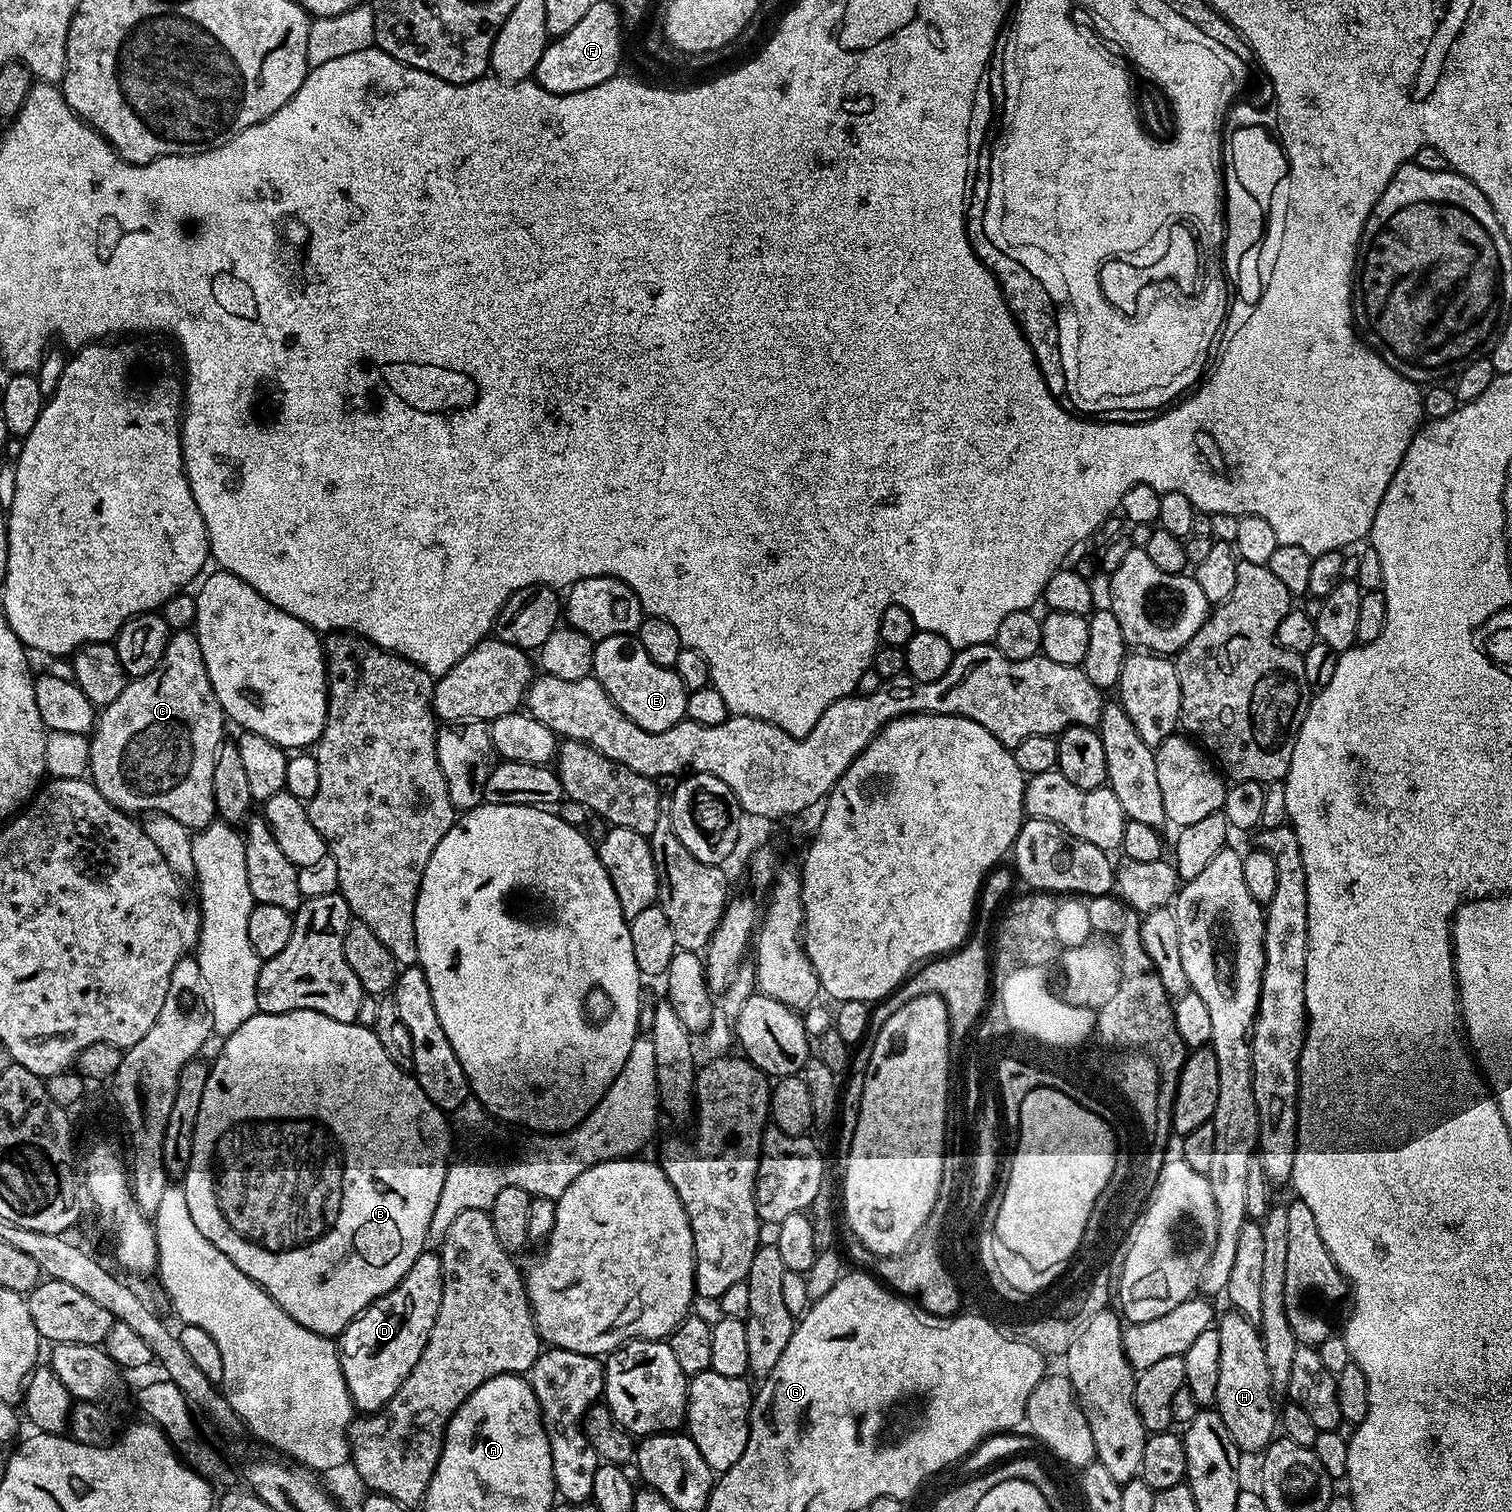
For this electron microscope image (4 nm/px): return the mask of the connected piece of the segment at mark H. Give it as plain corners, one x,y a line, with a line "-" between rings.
1228,1310
1221,1320
1219,1317
1215,1330
1218,1334
1219,1357
1218,1394
1214,1410
1222,1422
1226,1422
1226,1430
1230,1430
1230,1438
1234,1438
1241,1453
1263,1453
1278,1432
1278,1404
1274,1402
1260,1329
1241,1312

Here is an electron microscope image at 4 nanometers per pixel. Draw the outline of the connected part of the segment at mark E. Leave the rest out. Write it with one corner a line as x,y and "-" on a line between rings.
635,635
611,636
595,641
592,649
592,676
600,683
602,690
610,694
614,706
618,706
618,710
622,710
622,714
626,714
626,718
630,718
630,722
634,722
642,730
647,732
670,730
670,726
680,723
686,717
689,694
687,686
682,682
682,678
678,678
675,668
658,666
658,662
650,659
650,654
642,650

